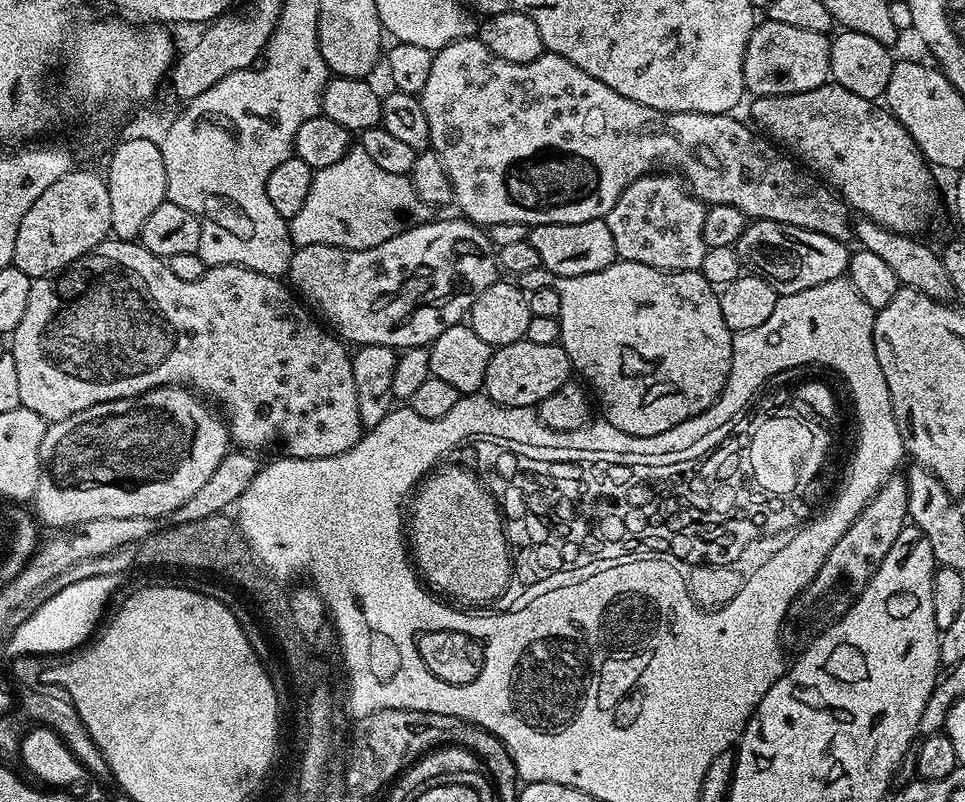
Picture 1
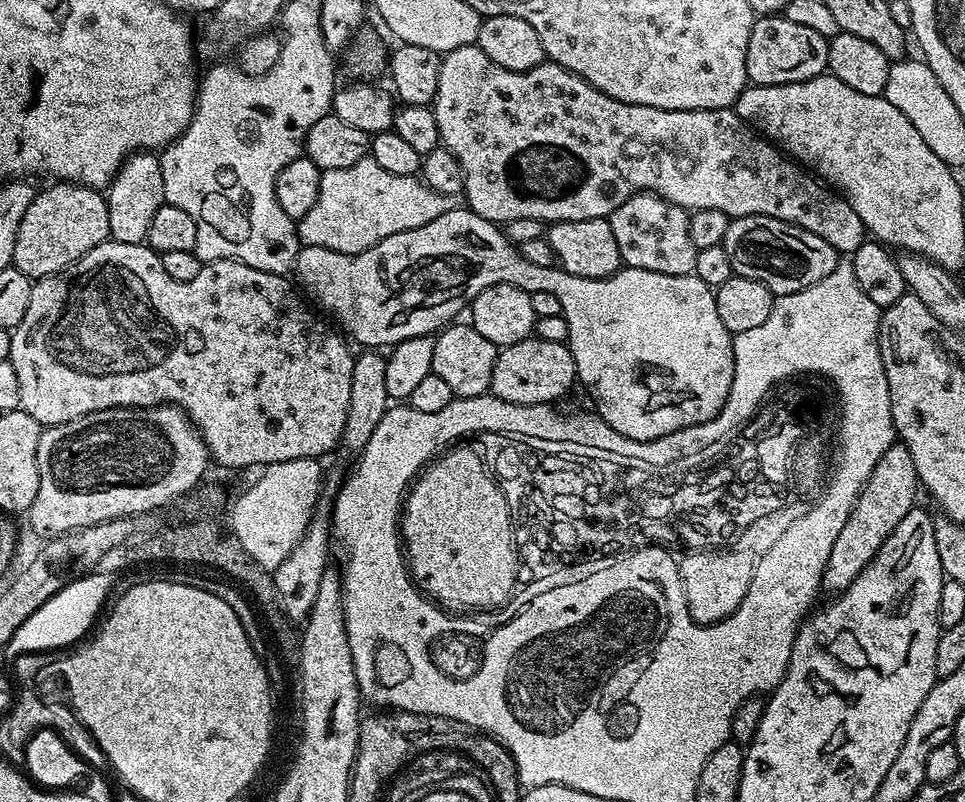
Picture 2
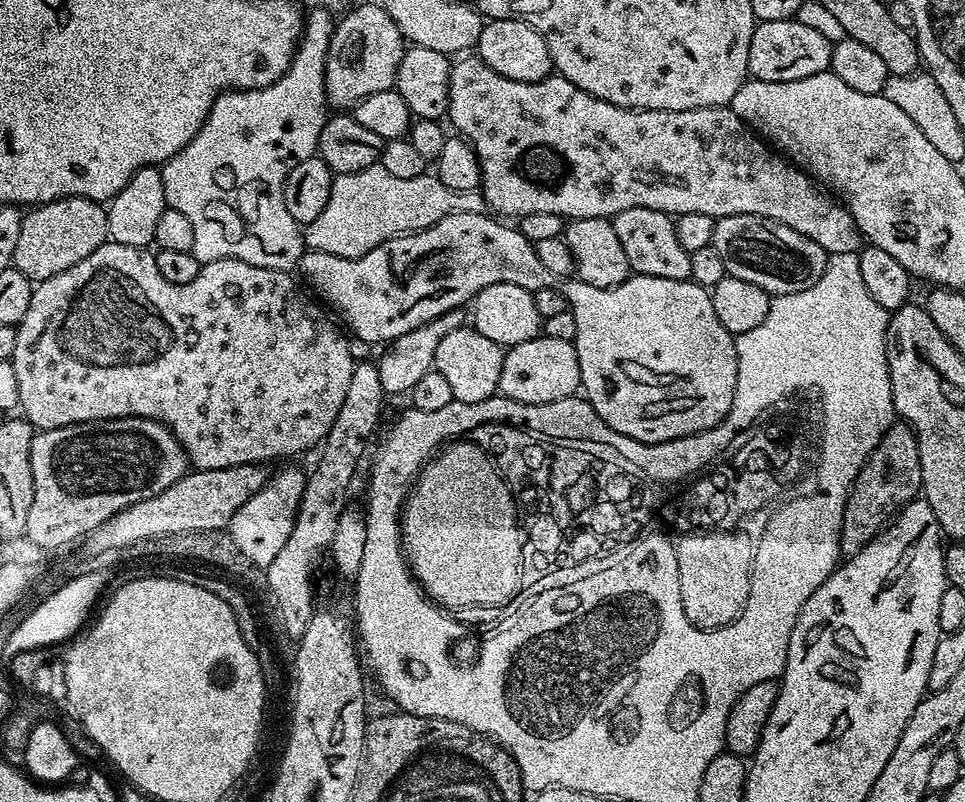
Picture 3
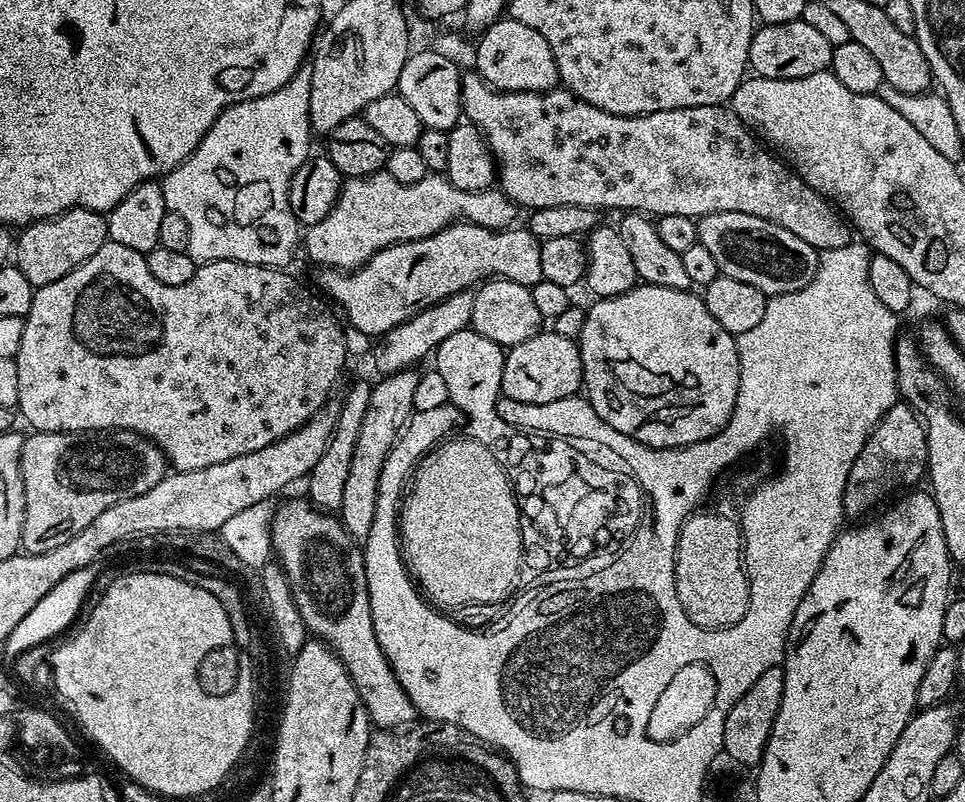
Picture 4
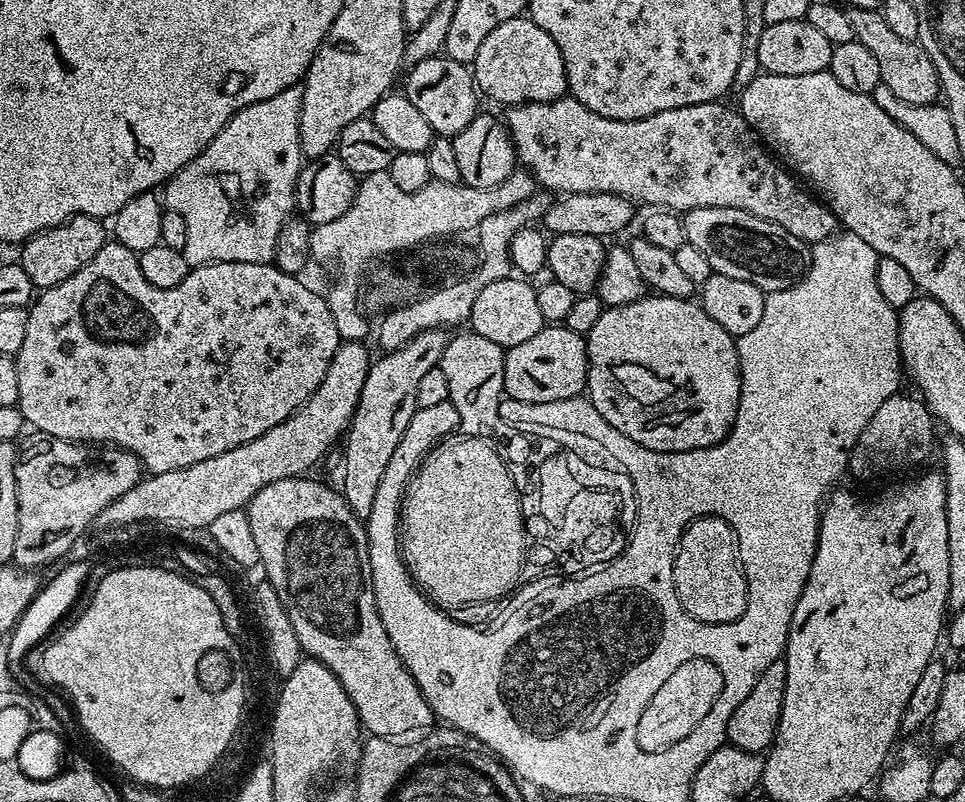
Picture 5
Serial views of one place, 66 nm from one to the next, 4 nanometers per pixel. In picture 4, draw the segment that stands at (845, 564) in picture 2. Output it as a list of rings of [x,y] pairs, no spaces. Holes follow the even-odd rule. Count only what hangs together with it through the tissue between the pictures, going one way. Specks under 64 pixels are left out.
[[[898,402],[890,406],[886,414],[882,414],[882,418],[866,438],[862,446],[862,454],[858,454],[858,458],[854,458],[854,466],[850,466],[850,478],[846,482],[844,491],[845,517],[867,517],[869,515],[867,512],[883,496],[890,495],[895,488],[908,490],[919,485],[916,483],[925,479],[927,471],[928,451],[926,450],[924,421],[916,415],[916,411],[909,404]]]

